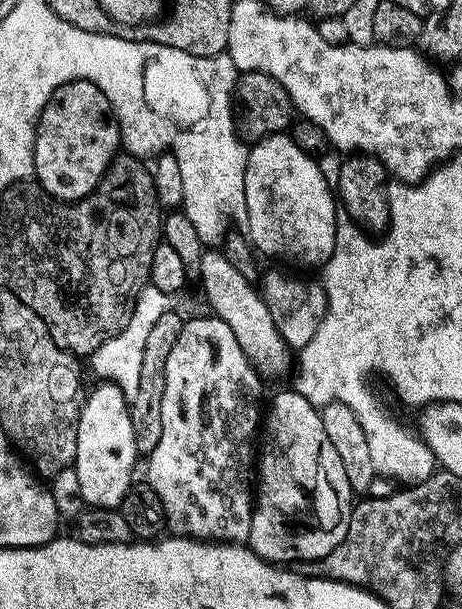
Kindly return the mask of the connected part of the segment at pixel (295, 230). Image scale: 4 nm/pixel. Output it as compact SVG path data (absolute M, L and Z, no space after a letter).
M291 133L267 134L249 149L245 172L246 210L249 228L246 231L253 247L272 258L285 258L300 266L323 267L330 260L336 243L338 202L333 187L328 186L317 159L296 143Z

